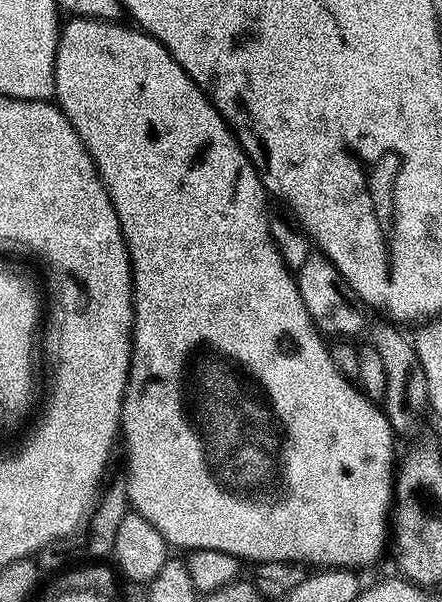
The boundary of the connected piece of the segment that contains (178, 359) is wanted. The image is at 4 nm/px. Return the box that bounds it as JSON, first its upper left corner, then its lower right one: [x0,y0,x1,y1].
[55,18,397,570]

